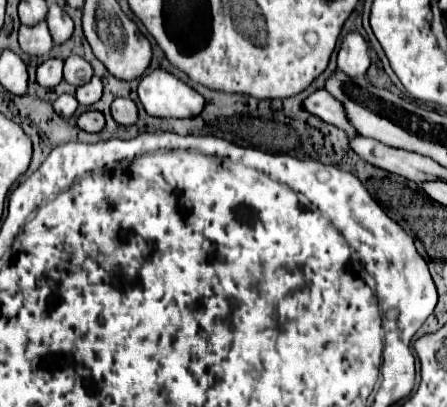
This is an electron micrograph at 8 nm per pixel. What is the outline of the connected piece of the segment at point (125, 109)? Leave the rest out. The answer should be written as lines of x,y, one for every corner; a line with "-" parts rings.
115,99
111,105
111,113
119,125
133,125
139,117
137,105
131,99

